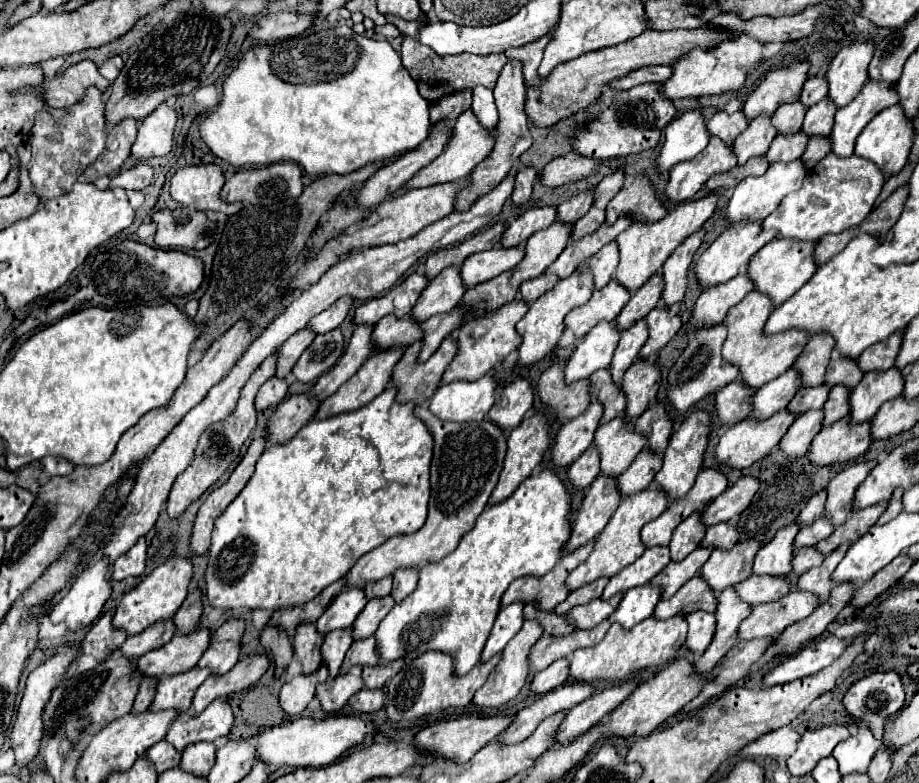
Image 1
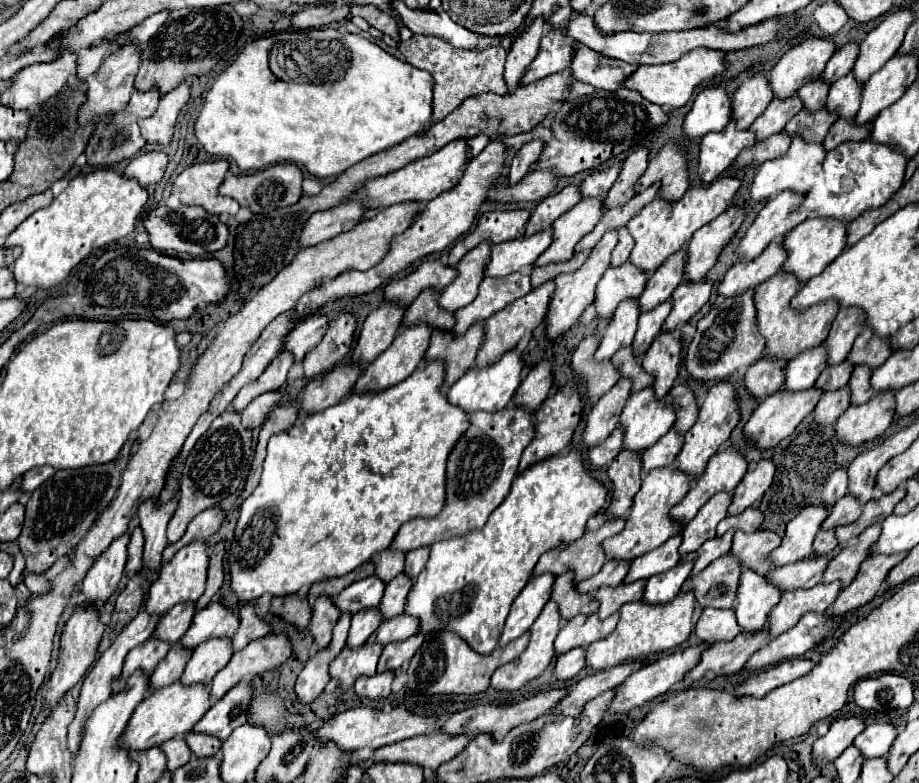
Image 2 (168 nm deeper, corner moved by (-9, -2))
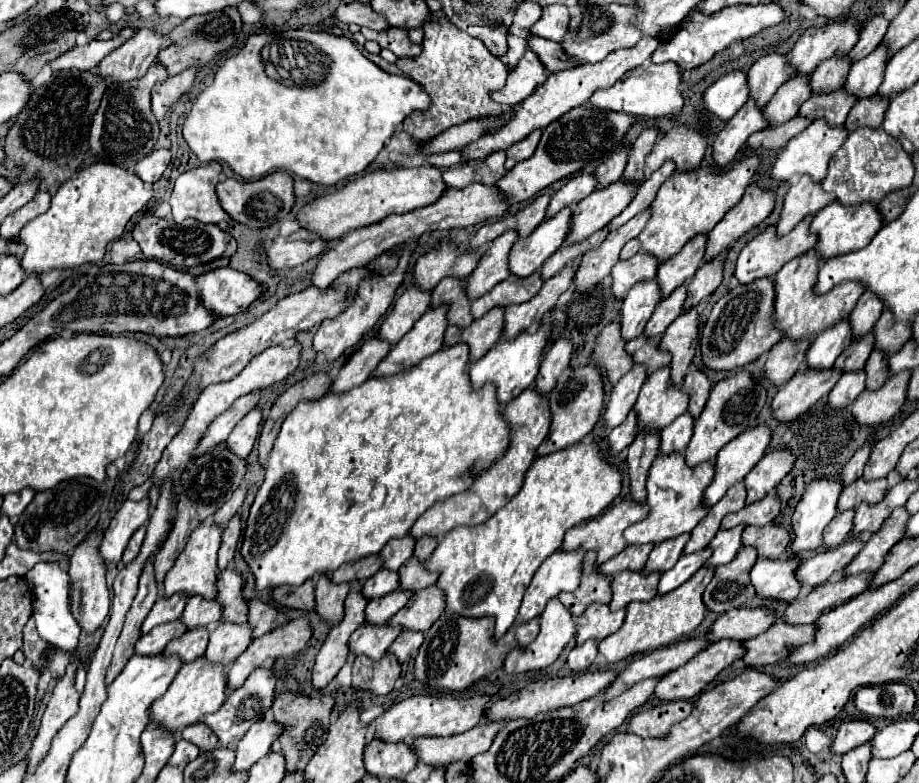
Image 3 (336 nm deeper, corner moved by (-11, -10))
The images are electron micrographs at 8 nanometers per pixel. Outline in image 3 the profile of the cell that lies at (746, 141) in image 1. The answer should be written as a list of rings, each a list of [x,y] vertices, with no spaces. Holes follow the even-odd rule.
[[[796,74],[784,86],[778,88],[778,92],[772,96],[772,100],[766,104],[766,118],[770,124],[782,124],[788,118],[794,118],[802,106],[812,96],[810,88],[810,76]]]

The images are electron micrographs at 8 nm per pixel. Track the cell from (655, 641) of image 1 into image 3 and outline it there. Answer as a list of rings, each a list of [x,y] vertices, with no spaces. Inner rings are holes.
[[[702,566],[684,586],[678,586],[676,590],[668,594],[658,594],[656,598],[648,602],[632,602],[626,608],[626,620],[622,628],[604,640],[600,640],[598,650],[602,658],[610,664],[616,664],[636,652],[646,652],[646,650],[656,650],[662,646],[668,646],[684,636],[690,636],[694,628],[704,620],[706,606],[702,602],[702,592],[708,586],[708,582],[714,576],[714,566]]]

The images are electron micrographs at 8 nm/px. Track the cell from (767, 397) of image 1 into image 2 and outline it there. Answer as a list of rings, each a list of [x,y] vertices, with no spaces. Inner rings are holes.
[[[824,344],[816,350],[806,350],[798,358],[790,360],[786,366],[786,380],[782,390],[802,392],[814,386],[822,370],[826,368],[826,348]]]

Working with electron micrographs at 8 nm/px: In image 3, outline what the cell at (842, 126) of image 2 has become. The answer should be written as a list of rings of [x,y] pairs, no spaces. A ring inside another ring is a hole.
[[[874,94],[870,98],[860,98],[856,100],[854,108],[848,114],[848,120],[844,126],[848,126],[848,132],[860,128],[860,126],[868,126],[868,128],[878,128],[882,124],[884,112],[888,108],[888,98],[882,98],[880,94]]]

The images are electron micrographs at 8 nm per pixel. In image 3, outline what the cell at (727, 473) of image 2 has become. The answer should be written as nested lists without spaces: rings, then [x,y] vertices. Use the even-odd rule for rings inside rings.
[[[758,424],[744,434],[738,434],[716,458],[716,476],[706,490],[706,504],[714,506],[730,486],[742,482],[744,476],[758,464],[766,454],[772,430],[766,424]]]

